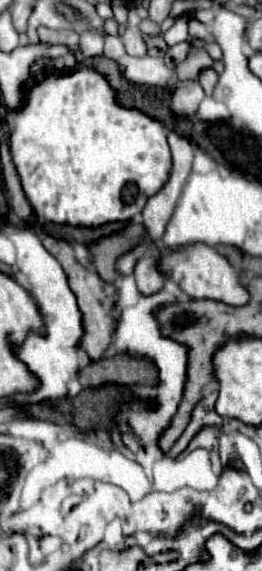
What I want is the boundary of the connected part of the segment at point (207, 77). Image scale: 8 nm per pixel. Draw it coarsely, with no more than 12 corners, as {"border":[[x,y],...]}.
{"border":[[203,68],[197,76],[205,96],[211,96],[219,74]]}

